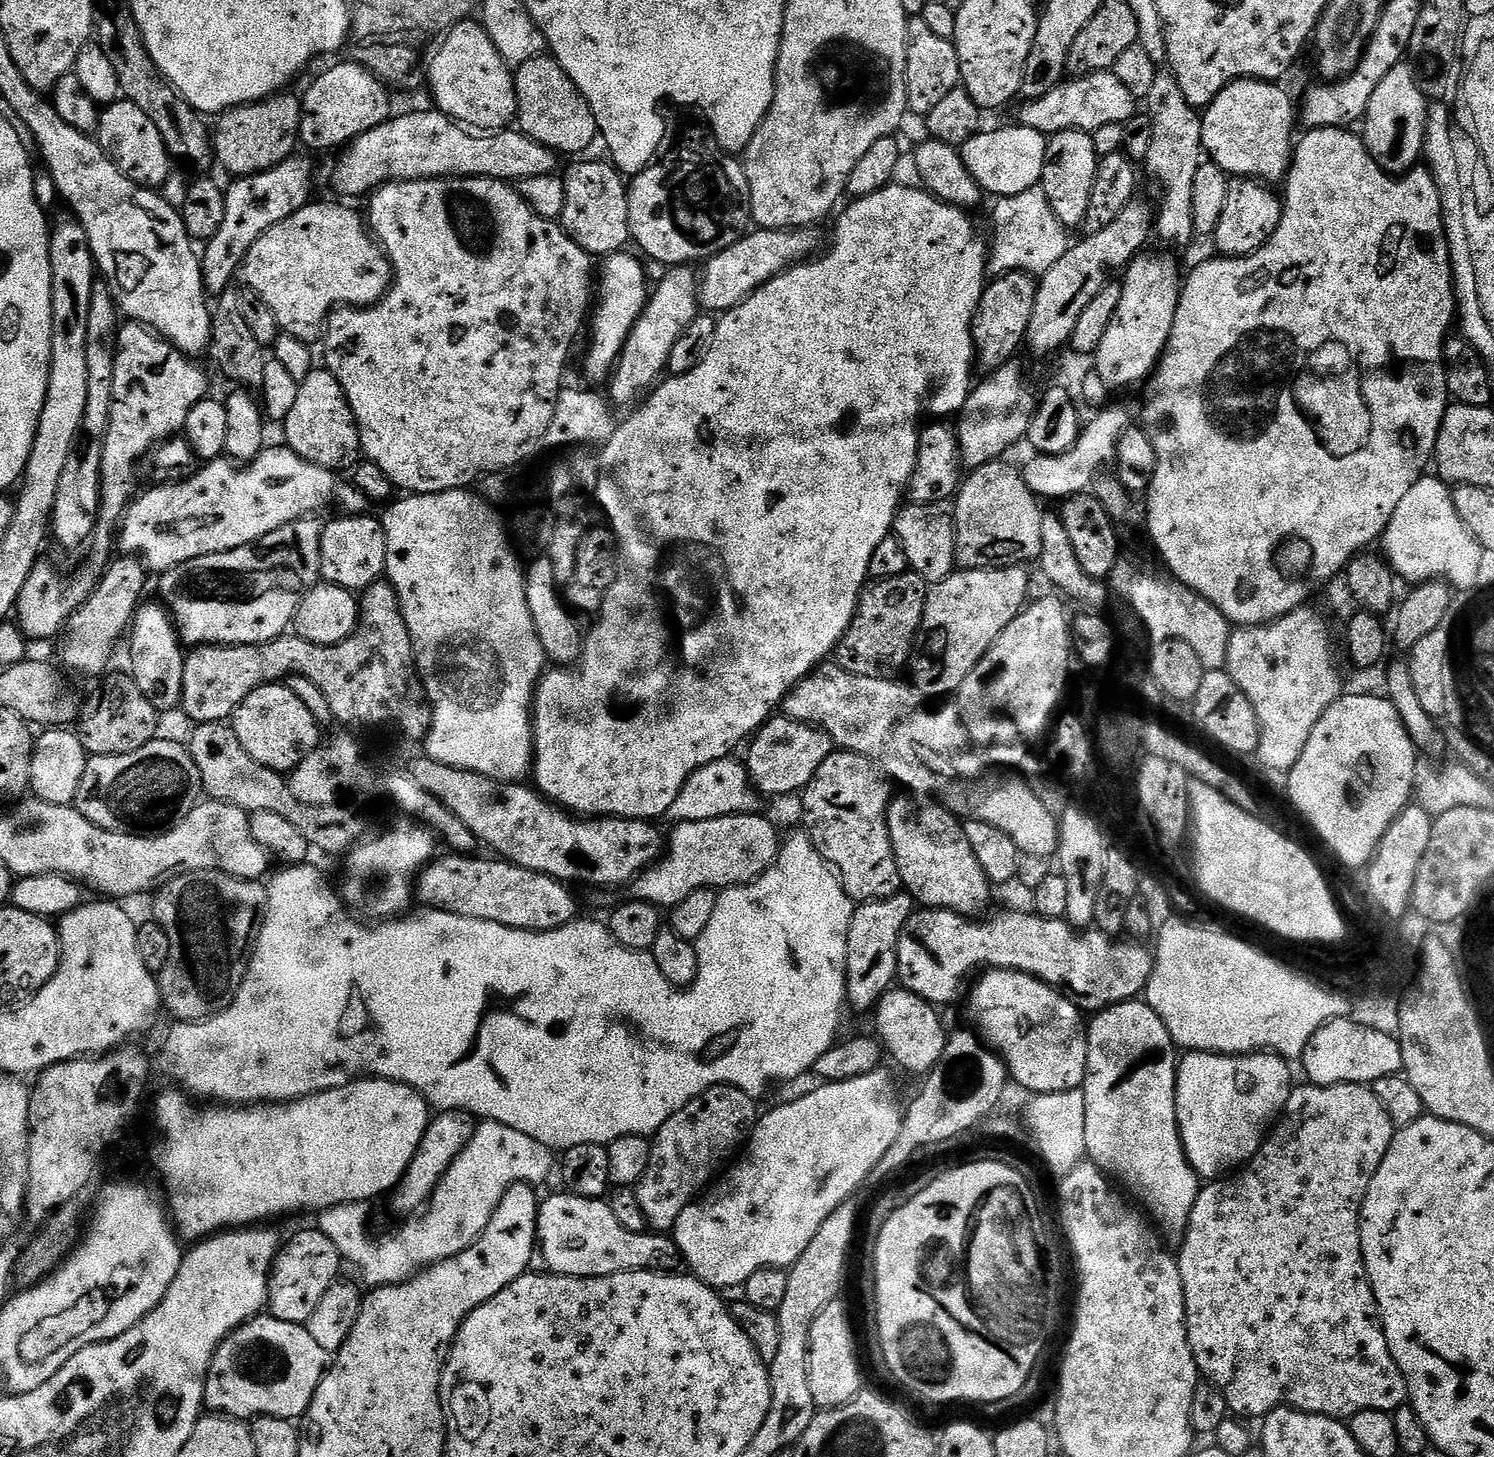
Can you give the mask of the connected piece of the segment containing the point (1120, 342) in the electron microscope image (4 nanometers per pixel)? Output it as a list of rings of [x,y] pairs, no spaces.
[[[1141,254],[1123,269],[1122,299],[1118,302],[1118,311],[1106,334],[1102,346],[1094,353],[1096,360],[1095,375],[1102,378],[1105,388],[1128,388],[1131,384],[1140,384],[1155,373],[1156,365],[1168,347],[1168,339],[1174,326],[1174,314],[1178,310],[1182,272],[1168,256],[1148,256]]]

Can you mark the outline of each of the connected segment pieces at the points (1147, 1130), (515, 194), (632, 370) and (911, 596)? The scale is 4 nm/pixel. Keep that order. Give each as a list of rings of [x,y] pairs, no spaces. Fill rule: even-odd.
[[[1139,999],[1127,1000],[1125,1004],[1115,1004],[1113,1008],[1095,1013],[1086,1031],[1088,1061],[1082,1091],[1086,1102],[1084,1151],[1087,1159],[1098,1165],[1101,1172],[1109,1177],[1117,1181],[1120,1179],[1141,1200],[1139,1203],[1146,1209],[1147,1215],[1165,1233],[1183,1233],[1194,1210],[1202,1180],[1190,1166],[1184,1153],[1184,1144],[1180,1141],[1180,1127],[1176,1117],[1178,1045],[1173,1042],[1170,1030],[1166,1030],[1162,1018],[1158,1018],[1148,1003]]]
[[[450,176],[447,180],[398,180],[376,189],[368,202],[366,223],[392,264],[393,285],[370,308],[345,306],[335,309],[328,317],[326,331],[322,336],[323,363],[334,374],[334,378],[338,378],[350,402],[360,431],[363,455],[382,466],[386,478],[390,478],[392,485],[399,491],[401,488],[404,494],[467,489],[485,474],[504,474],[519,469],[537,455],[536,451],[541,451],[546,430],[550,430],[550,422],[554,422],[554,410],[566,384],[564,371],[568,368],[568,355],[572,352],[572,343],[580,327],[583,324],[585,327],[594,300],[593,257],[572,241],[557,221],[542,218],[511,183],[503,180],[481,176]]]
[[[692,266],[669,267],[665,277],[651,289],[648,304],[628,335],[616,367],[612,369],[607,395],[613,405],[635,405],[651,393],[657,381],[665,375],[674,342],[686,334],[686,326],[690,326],[701,312],[697,269]]]
[[[911,570],[898,578],[869,583],[861,595],[852,625],[836,645],[835,663],[850,674],[866,678],[890,680],[899,677],[899,672],[909,667],[917,647],[916,636],[921,635],[920,624],[924,620],[929,591],[930,585]]]

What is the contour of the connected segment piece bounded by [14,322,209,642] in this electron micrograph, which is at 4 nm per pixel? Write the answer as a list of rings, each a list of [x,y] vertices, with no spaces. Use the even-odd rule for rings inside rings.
[[[128,322],[125,325],[125,328],[123,325],[119,329],[114,340],[114,398],[110,406],[110,426],[106,430],[106,442],[102,450],[100,515],[90,541],[92,557],[85,568],[77,570],[76,577],[69,584],[64,581],[63,574],[51,568],[47,562],[34,566],[30,578],[26,578],[26,586],[22,586],[22,594],[14,609],[15,623],[20,625],[25,637],[32,642],[48,640],[51,636],[59,637],[76,609],[88,601],[113,555],[114,537],[124,511],[138,495],[138,465],[153,448],[183,433],[190,410],[194,410],[196,403],[209,395],[208,376],[196,365],[199,363],[193,357],[178,351],[147,324]]]

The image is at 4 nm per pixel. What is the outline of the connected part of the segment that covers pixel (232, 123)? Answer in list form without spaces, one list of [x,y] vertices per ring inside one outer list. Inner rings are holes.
[[[292,90],[277,92],[275,96],[268,96],[264,100],[259,100],[253,104],[243,104],[241,108],[229,108],[227,112],[219,117],[220,120],[214,124],[214,160],[217,165],[221,164],[226,171],[229,172],[229,177],[239,178],[242,176],[253,176],[254,174],[262,174],[266,170],[270,170],[274,166],[278,166],[283,160],[291,160],[294,153],[297,151],[300,144],[300,123],[302,122],[302,114],[300,113],[301,97],[292,93]]]

